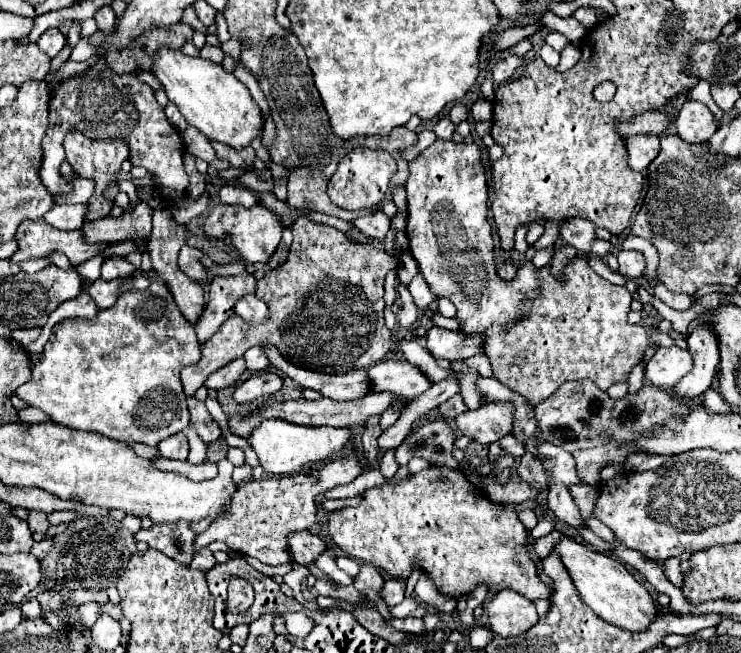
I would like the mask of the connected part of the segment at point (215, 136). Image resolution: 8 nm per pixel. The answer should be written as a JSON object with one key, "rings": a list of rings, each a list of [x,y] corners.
{"rings":[[[161,47],[153,65],[155,77],[167,91],[169,101],[173,101],[189,125],[197,127],[211,141],[219,141],[235,151],[249,147],[263,131],[263,115],[249,89],[221,65],[207,61],[203,57],[187,57],[181,51],[171,51]]]}

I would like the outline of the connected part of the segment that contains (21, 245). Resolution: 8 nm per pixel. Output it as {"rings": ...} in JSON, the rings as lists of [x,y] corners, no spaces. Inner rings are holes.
{"rings":[[[43,219],[21,223],[15,241],[17,241],[17,251],[9,257],[9,261],[17,265],[21,265],[23,261],[49,257],[53,251],[65,253],[69,261],[77,265],[99,255],[99,251],[103,249],[103,243],[95,243],[95,245],[85,243],[79,229],[59,231],[53,229],[49,223],[45,223]]]}

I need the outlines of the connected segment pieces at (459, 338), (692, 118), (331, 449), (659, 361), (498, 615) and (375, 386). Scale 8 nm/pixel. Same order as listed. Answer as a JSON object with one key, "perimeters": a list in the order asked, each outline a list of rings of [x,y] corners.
{"perimeters":[[[[441,327],[429,329],[425,341],[427,341],[427,351],[435,359],[459,361],[481,353],[481,337],[465,337],[459,331],[447,331]]],[[[687,101],[675,117],[677,135],[687,143],[705,143],[719,127],[715,115],[699,101]]],[[[281,419],[263,421],[249,437],[253,451],[257,453],[261,465],[271,475],[291,475],[299,473],[305,467],[325,463],[333,457],[339,457],[351,441],[349,429],[335,429],[335,427],[305,427],[285,423]]],[[[657,347],[653,357],[643,363],[645,381],[655,387],[671,389],[693,365],[693,359],[687,349],[679,347]]],[[[503,589],[487,605],[487,619],[491,631],[499,637],[515,637],[529,631],[537,623],[537,611],[533,601],[521,593]]],[[[381,361],[367,369],[369,375],[369,387],[371,393],[379,391],[391,391],[397,395],[403,395],[407,399],[415,399],[423,391],[431,387],[431,381],[409,361]]]]}

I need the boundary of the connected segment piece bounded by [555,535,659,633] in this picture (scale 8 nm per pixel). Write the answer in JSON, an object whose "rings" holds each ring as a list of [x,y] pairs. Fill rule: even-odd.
{"rings":[[[563,535],[563,539],[555,545],[555,553],[561,557],[563,565],[567,567],[581,599],[607,623],[633,631],[633,633],[641,633],[647,631],[649,625],[653,623],[653,619],[657,617],[657,605],[653,601],[653,597],[649,595],[649,591],[635,581],[635,577],[623,567],[623,563],[619,563],[617,559],[611,559],[605,553],[595,553],[593,549],[577,543],[575,539]]]}

